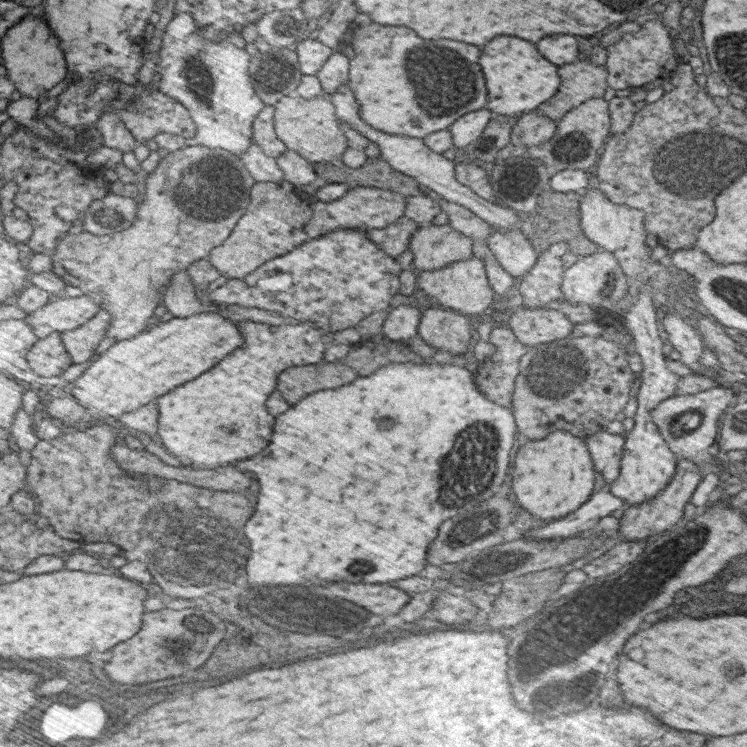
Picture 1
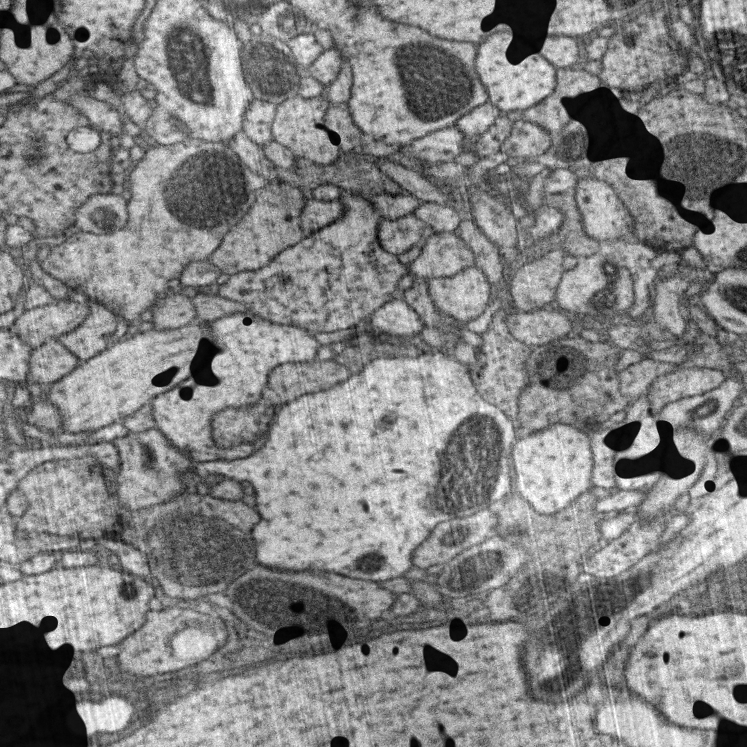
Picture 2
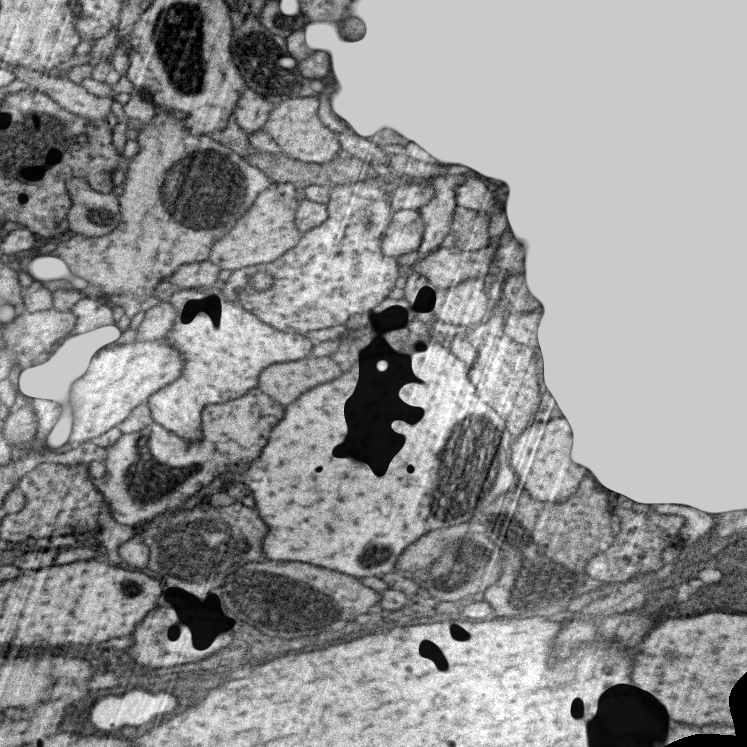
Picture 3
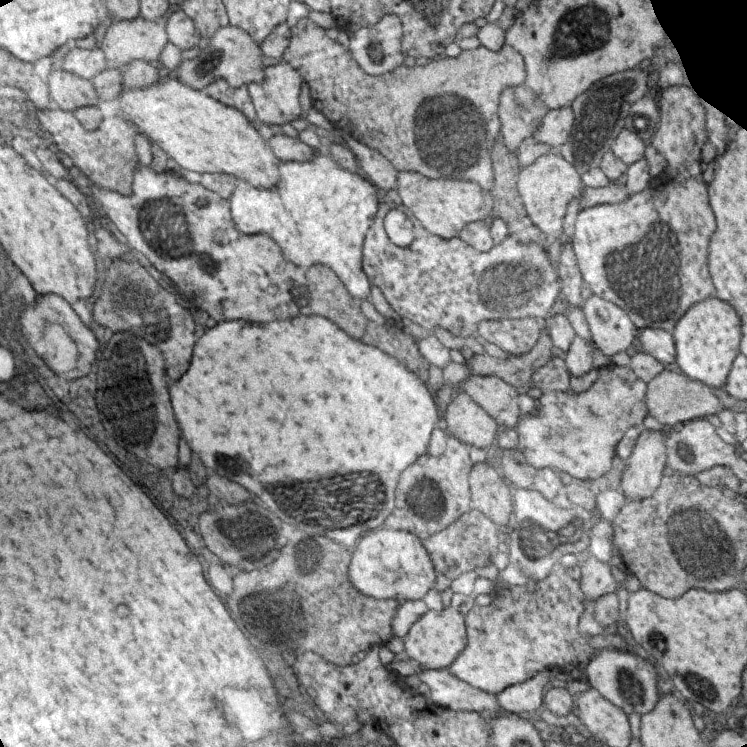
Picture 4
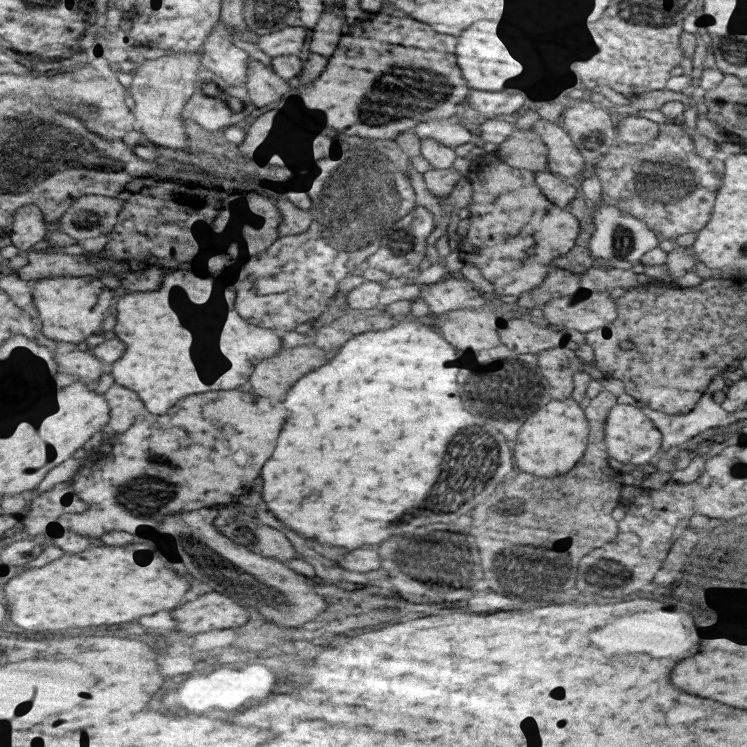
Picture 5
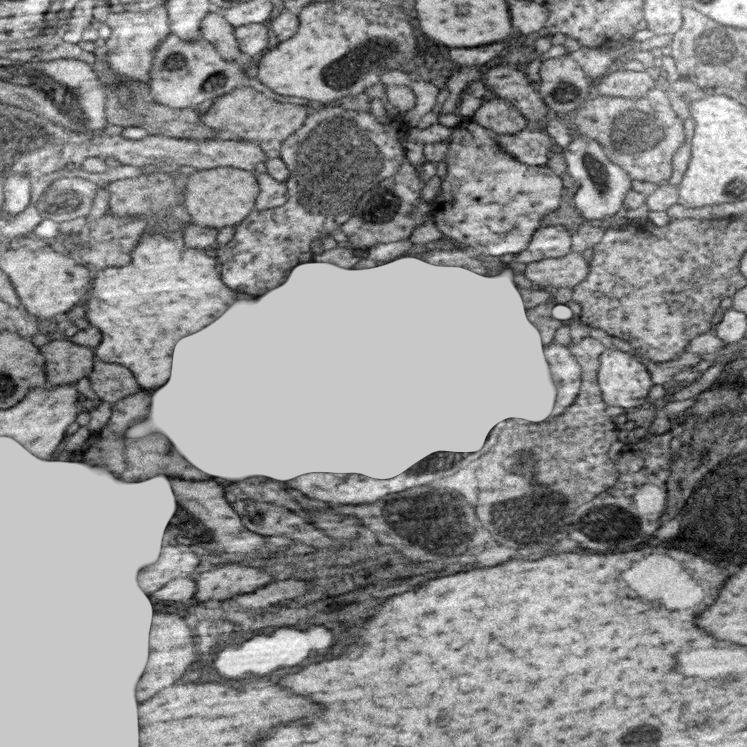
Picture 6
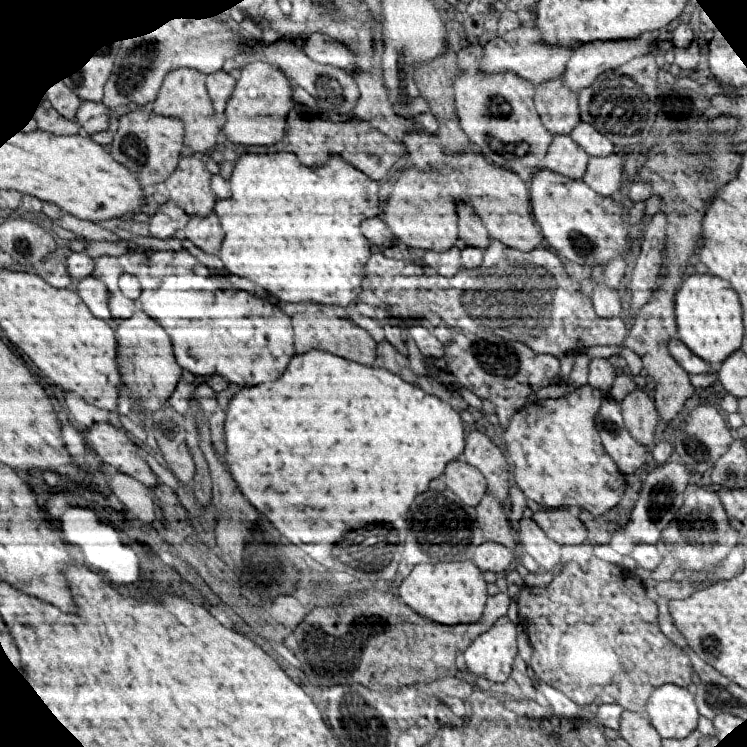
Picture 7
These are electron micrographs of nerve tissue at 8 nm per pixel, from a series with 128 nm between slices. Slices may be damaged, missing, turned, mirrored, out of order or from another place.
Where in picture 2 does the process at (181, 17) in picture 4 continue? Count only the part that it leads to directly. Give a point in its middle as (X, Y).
(3, 354)

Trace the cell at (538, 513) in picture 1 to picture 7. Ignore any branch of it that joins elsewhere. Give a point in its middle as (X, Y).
(454, 593)

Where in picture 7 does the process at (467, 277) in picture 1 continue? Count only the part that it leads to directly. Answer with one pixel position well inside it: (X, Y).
(468, 484)

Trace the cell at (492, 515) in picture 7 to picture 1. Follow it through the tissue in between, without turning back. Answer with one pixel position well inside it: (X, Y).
(533, 326)

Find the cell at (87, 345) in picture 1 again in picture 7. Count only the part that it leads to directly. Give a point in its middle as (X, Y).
(256, 110)

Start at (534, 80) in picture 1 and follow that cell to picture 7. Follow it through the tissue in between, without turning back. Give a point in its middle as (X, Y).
(709, 319)

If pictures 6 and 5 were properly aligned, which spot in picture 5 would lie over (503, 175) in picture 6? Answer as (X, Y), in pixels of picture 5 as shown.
(523, 219)

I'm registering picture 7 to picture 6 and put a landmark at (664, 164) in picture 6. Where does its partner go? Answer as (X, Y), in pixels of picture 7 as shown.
(693, 574)

